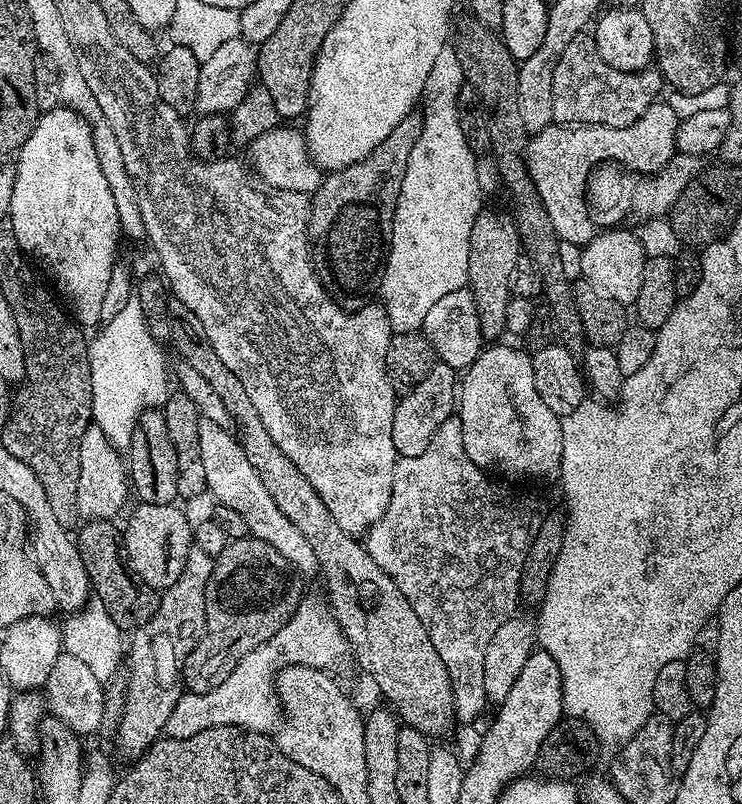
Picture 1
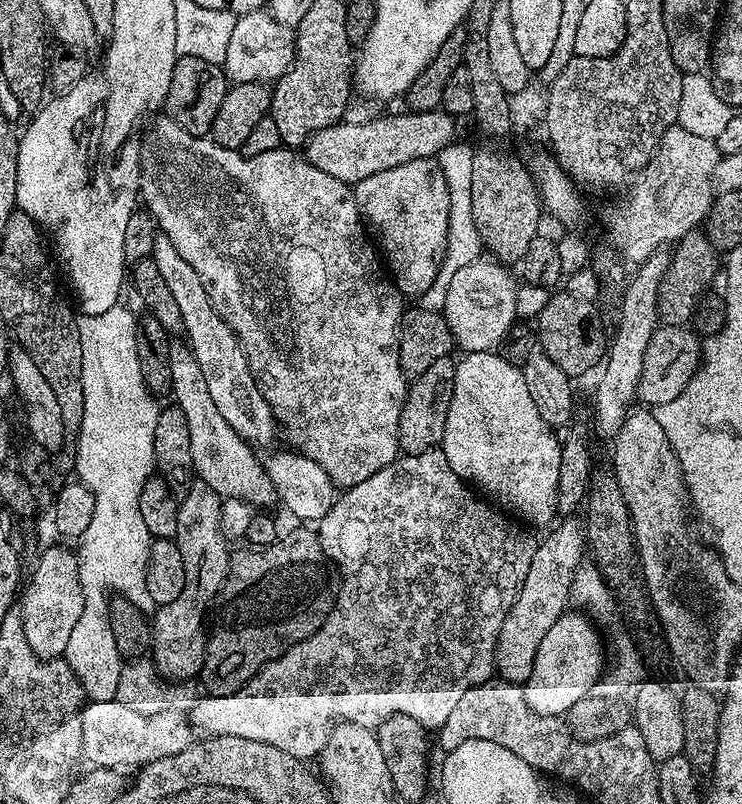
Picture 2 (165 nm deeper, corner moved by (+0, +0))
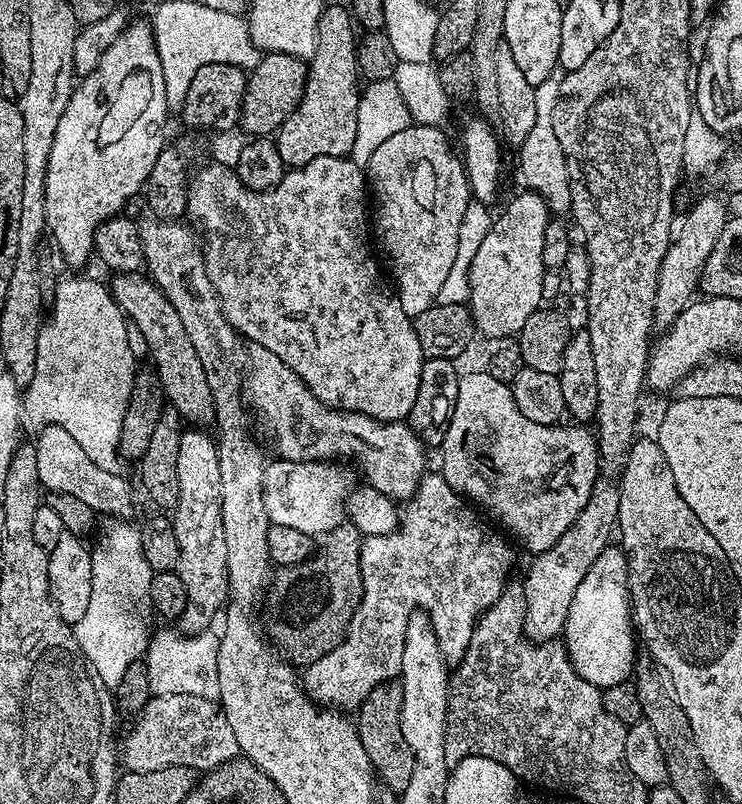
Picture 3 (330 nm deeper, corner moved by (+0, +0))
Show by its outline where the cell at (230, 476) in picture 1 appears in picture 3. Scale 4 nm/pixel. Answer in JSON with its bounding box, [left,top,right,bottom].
[110,274,216,426]

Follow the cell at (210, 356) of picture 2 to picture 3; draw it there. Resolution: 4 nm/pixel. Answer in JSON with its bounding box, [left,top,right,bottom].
[242,344,425,502]

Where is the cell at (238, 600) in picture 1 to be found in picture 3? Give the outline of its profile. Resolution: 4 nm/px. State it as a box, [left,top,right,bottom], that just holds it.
[266,522,362,665]

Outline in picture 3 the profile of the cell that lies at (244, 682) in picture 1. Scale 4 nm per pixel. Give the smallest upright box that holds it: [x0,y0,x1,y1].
[324,475,516,700]

